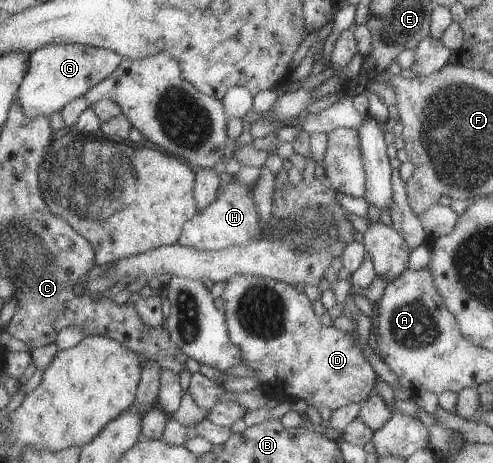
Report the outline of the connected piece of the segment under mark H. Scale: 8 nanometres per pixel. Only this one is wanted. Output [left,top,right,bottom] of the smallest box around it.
[177,179,264,250]

